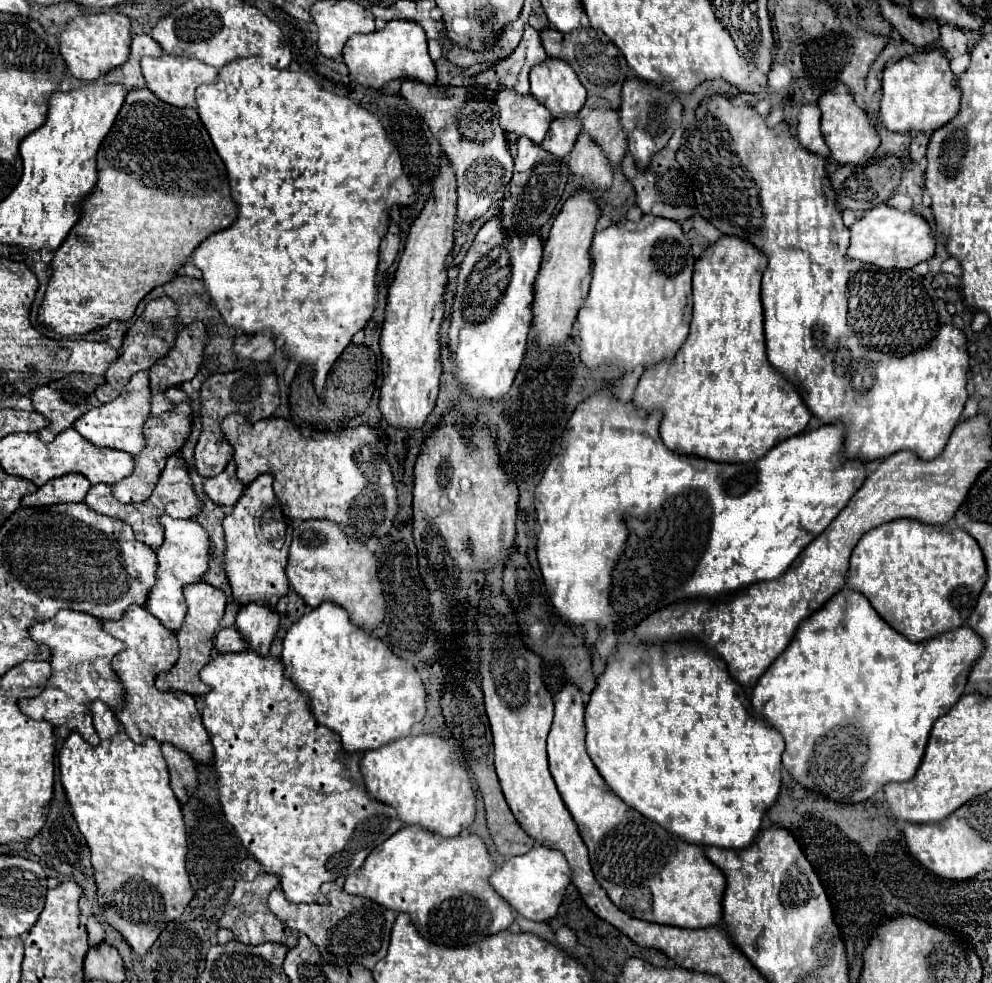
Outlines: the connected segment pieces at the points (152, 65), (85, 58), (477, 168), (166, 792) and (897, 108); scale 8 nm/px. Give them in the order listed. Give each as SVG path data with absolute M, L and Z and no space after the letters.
M162 54L160 58L144 58L142 60L142 74L146 78L146 86L166 104L184 108L196 108L196 100L194 100L194 90L200 84L212 84L218 76L218 70L212 66L206 66L198 60L192 58L180 58L180 56L170 56L170 54Z
M100 12L90 16L78 16L66 24L60 34L60 52L66 60L68 70L78 80L98 80L108 70L118 68L124 60L128 60L130 52L130 18L120 12Z
M404 80L402 96L430 126L456 170L458 222L474 222L484 216L494 202L504 198L514 166L506 132L496 120L496 92L478 86L438 86Z
M116 718L114 730L116 734L110 736L110 740L100 740L96 748L80 736L70 734L58 756L60 780L78 828L92 850L98 902L104 908L104 918L128 940L132 950L142 956L160 936L162 922L172 922L184 914L194 890L186 872L188 842L182 808L170 788L168 768L160 752L160 744L152 738L148 738L144 744L134 744Z
M926 50L914 52L910 56L900 58L898 62L884 68L882 78L882 102L880 102L880 120L892 132L934 132L946 122L950 122L960 106L960 86L958 78L950 70L950 60L942 50Z

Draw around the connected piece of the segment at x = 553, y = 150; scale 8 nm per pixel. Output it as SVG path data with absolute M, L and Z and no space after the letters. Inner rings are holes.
M560 116L560 120L552 120L542 148L558 158L564 158L572 150L580 130L580 116Z

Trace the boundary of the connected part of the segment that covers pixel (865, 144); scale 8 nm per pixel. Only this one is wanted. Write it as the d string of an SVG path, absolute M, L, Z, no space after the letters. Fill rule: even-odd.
M838 84L836 88L824 92L824 96L820 96L818 106L822 110L822 136L832 152L832 158L838 160L840 164L864 164L870 162L870 158L874 156L878 144L880 144L880 136L876 132L876 128L870 124L870 118L866 114L866 110L862 110L850 90L844 84Z

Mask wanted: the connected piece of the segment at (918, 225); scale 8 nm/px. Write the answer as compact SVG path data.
M886 204L872 208L850 226L850 248L848 256L860 262L876 264L880 268L914 268L920 262L926 262L936 252L936 240L930 230L930 224L924 216L916 212L900 212Z

